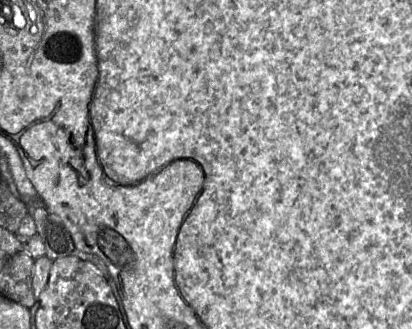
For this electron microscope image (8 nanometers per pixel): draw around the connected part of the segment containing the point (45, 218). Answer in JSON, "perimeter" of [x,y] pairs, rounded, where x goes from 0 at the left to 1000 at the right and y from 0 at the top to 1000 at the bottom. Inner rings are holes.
{"perimeter":[[[97,599],[56,611],[63,617],[68,653],[83,666],[90,714],[109,745],[117,784],[131,793],[160,778],[184,778],[216,793],[216,769],[199,766],[182,751],[172,711],[150,669]]]}

